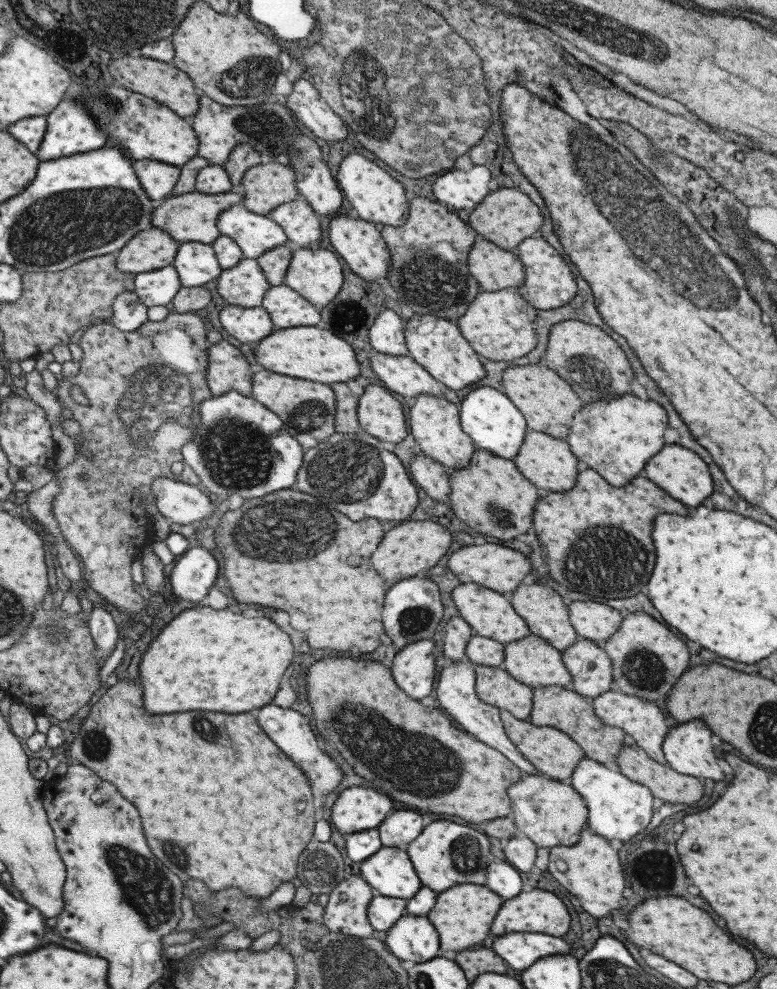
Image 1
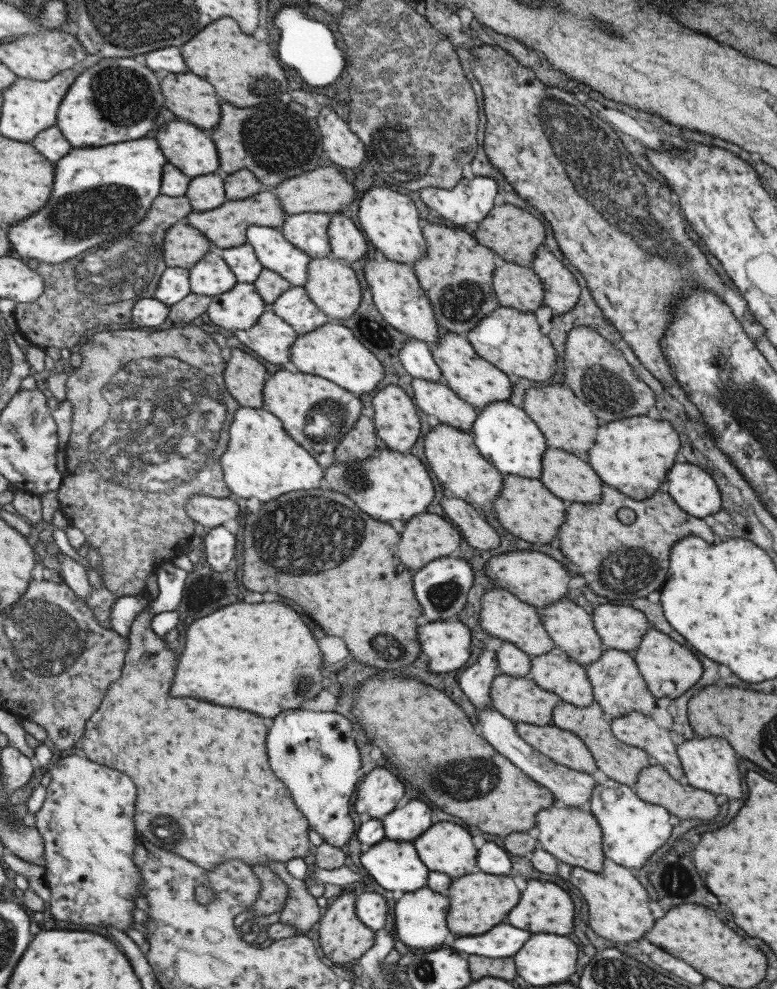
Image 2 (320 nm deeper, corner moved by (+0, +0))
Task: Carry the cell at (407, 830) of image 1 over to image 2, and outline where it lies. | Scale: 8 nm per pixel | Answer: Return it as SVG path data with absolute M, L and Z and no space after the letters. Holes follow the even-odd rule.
M419 800L401 802L381 819L384 835L389 840L413 841L432 825L429 818L431 810L427 804Z

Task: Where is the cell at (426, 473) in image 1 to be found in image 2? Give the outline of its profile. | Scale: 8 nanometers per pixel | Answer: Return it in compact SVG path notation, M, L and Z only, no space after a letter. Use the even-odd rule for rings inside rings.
M443 498L441 508L445 516L459 528L464 541L477 550L494 550L499 546L499 536L477 511L464 500Z

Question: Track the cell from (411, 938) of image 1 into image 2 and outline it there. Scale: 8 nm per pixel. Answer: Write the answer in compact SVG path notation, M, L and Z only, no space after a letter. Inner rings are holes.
M427 886L404 893L394 904L397 938L412 949L422 948L424 951L433 950L439 944L449 944L453 936L445 928L445 914L449 906L447 900L448 898Z

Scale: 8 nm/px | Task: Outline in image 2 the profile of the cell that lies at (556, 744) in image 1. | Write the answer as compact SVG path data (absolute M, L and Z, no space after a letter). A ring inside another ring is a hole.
M521 722L514 723L514 730L529 746L571 770L591 774L598 769L584 742L571 732L552 724L535 726Z

